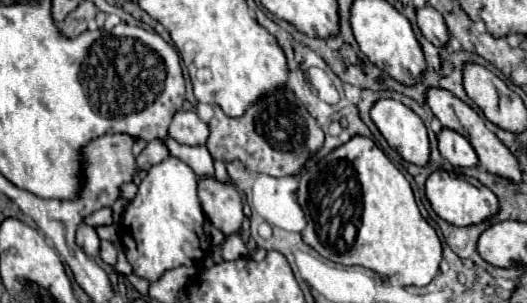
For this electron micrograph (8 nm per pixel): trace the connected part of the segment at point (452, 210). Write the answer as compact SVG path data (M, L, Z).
M435 171L429 175L427 185L425 185L427 199L431 201L433 211L445 219L451 225L457 227L467 227L467 225L477 225L481 221L487 221L499 211L499 199L491 189L487 189L481 181L467 177L467 175L449 175L447 171Z

